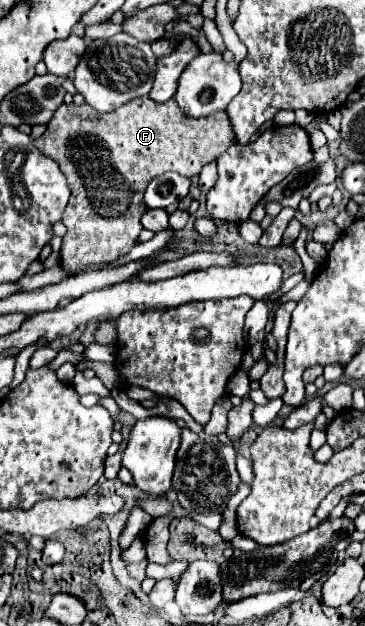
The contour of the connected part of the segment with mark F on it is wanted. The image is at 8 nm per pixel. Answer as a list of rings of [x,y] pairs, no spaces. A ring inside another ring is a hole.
[[[140,96],[124,104],[122,110],[114,110],[112,114],[96,114],[88,104],[62,104],[48,122],[46,132],[34,140],[34,146],[42,154],[58,162],[70,186],[70,202],[62,216],[68,232],[62,238],[60,266],[66,272],[78,272],[86,268],[86,264],[104,264],[124,258],[138,244],[138,236],[144,230],[140,218],[148,210],[144,206],[144,190],[148,182],[168,170],[192,178],[200,174],[204,164],[218,160],[234,142],[236,138],[226,112],[192,120],[182,114],[174,98],[158,104],[148,96]]]

